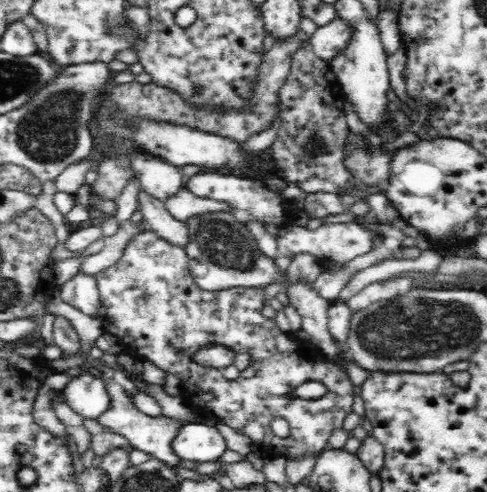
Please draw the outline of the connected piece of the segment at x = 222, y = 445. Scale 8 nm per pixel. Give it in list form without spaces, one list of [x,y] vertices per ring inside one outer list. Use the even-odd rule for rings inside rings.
[[[184,423],[171,441],[175,456],[197,462],[214,462],[227,450],[225,438],[214,424]]]

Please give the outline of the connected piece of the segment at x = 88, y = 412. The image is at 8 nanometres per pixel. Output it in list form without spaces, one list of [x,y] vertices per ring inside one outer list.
[[[86,372],[71,376],[62,396],[74,412],[84,419],[97,419],[110,408],[110,395],[100,378]]]

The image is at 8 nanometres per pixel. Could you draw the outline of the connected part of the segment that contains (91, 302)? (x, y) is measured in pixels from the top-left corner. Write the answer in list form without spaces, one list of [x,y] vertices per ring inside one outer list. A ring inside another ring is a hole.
[[[78,273],[58,289],[63,302],[78,308],[90,317],[99,318],[100,299],[94,275]]]

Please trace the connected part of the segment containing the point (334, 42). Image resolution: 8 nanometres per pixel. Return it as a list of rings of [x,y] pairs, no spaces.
[[[337,16],[326,26],[318,27],[308,38],[315,56],[328,61],[334,58],[334,54],[339,49],[343,48],[348,36],[350,31],[347,30],[346,23],[342,23],[342,19],[338,19]]]

